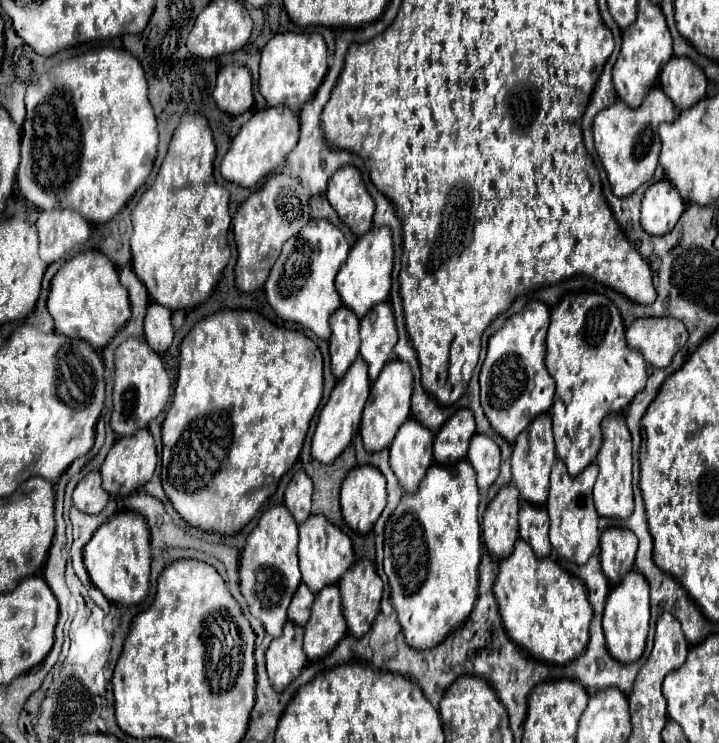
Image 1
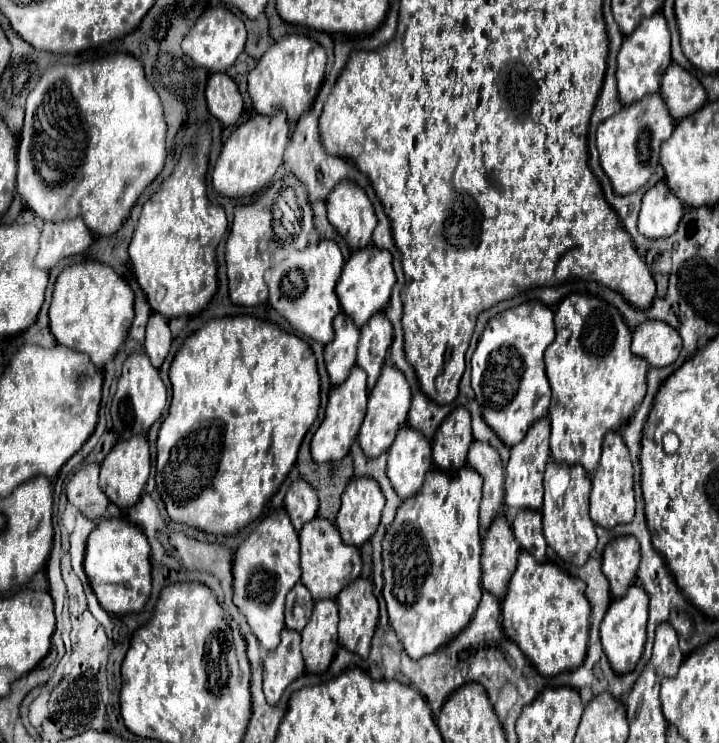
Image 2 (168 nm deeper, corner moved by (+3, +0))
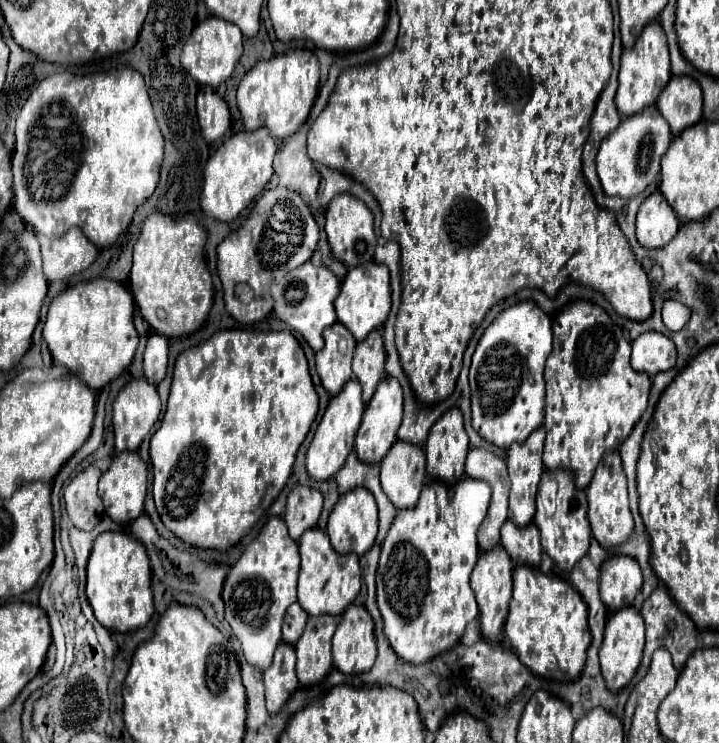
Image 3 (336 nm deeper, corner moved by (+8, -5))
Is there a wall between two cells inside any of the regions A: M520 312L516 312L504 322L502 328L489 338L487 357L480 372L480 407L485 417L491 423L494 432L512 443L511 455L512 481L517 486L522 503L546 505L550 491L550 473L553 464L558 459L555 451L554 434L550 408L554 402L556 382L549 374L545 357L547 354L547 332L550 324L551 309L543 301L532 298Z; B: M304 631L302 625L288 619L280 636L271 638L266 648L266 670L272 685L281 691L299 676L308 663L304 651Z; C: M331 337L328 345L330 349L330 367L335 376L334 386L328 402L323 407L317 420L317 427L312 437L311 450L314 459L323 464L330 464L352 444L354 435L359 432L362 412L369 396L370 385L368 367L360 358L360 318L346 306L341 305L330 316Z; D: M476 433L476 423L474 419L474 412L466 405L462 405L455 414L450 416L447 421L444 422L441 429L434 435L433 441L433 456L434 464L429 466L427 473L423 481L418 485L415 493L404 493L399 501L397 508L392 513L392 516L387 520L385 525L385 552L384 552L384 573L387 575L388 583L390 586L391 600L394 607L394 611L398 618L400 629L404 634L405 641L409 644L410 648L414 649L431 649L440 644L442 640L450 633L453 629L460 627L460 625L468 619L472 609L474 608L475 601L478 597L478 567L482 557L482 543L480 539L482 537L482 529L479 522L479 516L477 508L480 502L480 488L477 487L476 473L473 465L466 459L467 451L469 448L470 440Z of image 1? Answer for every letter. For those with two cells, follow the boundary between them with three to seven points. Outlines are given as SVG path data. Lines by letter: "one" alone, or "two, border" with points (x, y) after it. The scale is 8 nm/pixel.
A: two, border (548, 412), (544, 411), (537, 415), (516, 436), (513, 444)
B: one
C: two, border (359, 357), (350, 364), (337, 380)
D: two, border (465, 459), (459, 459), (447, 466), (434, 463)

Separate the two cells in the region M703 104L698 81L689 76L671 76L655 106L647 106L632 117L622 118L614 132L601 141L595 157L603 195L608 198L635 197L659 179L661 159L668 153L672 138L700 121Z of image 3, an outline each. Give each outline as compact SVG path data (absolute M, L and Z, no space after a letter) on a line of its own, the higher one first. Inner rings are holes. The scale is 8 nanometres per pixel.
M671 76L655 102L673 137L700 121L703 104L701 86L689 76Z
M647 106L632 117L622 118L619 126L601 141L595 157L596 173L605 197L630 198L641 194L650 183L659 179L660 163L672 143L668 121L656 106Z

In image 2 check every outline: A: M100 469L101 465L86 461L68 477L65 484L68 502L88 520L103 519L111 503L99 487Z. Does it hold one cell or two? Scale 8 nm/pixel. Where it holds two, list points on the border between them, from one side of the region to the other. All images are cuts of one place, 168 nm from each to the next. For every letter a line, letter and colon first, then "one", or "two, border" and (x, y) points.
A: one

